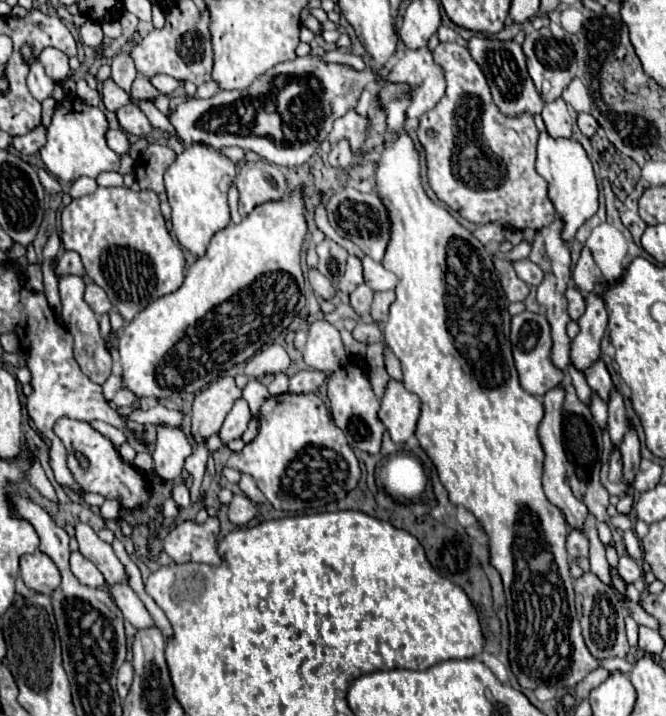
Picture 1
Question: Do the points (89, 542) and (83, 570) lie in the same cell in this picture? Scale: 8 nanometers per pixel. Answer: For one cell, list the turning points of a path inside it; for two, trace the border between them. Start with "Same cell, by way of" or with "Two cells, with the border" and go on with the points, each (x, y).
Two cells, with the border (79, 551), (84, 558), (96, 564), (98, 570), (104, 575), (106, 586)

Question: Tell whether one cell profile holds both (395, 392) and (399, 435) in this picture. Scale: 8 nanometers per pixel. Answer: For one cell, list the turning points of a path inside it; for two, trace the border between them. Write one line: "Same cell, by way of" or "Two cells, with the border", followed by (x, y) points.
Same cell, by way of (395, 414)

